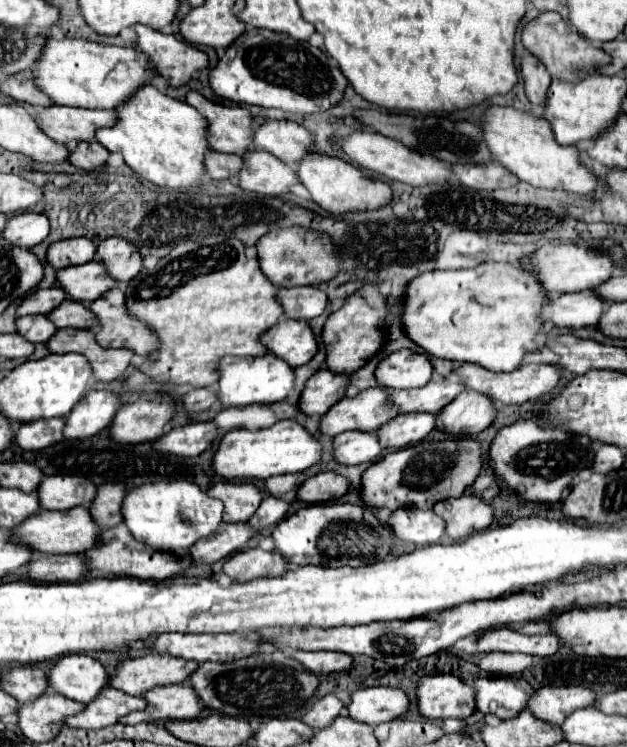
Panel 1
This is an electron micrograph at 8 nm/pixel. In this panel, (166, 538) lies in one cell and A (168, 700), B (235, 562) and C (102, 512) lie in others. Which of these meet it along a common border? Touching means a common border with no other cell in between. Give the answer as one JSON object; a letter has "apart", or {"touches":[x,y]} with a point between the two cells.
{"A":"apart","B":"apart","C":{"touches":[122,504]}}

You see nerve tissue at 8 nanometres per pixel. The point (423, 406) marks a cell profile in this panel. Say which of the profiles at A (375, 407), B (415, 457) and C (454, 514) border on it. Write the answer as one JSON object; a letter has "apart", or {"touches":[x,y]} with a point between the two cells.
{"A":{"touches":[393,402]},"B":"apart","C":"apart"}

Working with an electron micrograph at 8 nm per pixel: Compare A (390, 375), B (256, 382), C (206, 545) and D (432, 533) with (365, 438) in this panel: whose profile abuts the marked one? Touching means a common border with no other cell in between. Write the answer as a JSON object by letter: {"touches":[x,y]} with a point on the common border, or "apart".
{"A":"apart","B":"apart","C":"apart","D":"apart"}

